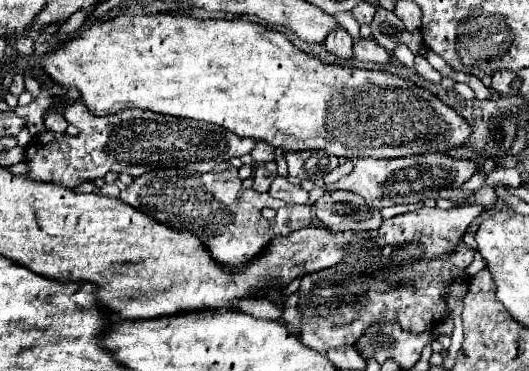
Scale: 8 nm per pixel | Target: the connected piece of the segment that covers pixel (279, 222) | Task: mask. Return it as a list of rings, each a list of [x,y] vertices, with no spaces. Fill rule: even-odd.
[[[223,161],[209,173],[177,175],[175,179],[155,179],[153,175],[141,175],[121,191],[123,203],[135,207],[147,217],[177,229],[191,231],[209,249],[211,259],[221,267],[239,269],[245,267],[255,255],[263,253],[267,243],[275,237],[287,237],[289,233],[309,227],[313,221],[311,205],[291,205],[281,199],[273,199],[269,193],[257,193],[255,189],[245,189],[237,175],[237,169]],[[271,207],[277,211],[273,219],[265,219],[261,211]]]

